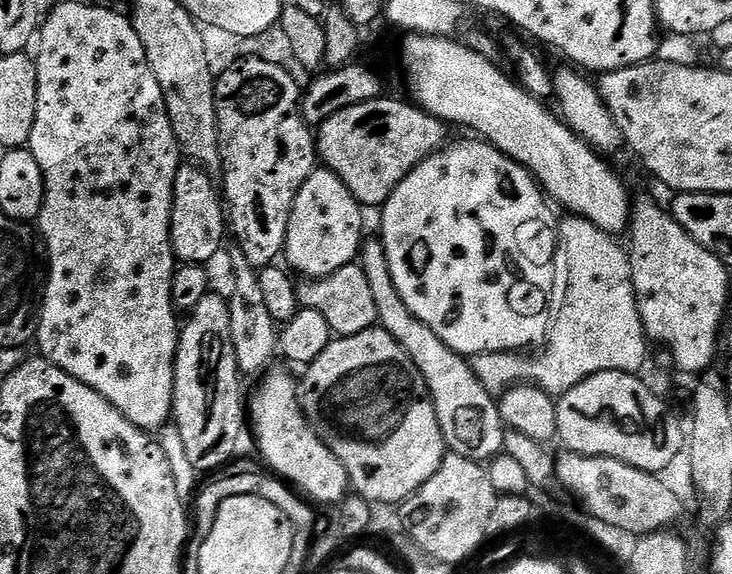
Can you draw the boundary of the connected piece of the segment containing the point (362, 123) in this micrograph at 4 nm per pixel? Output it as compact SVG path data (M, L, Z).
M381 98L378 100L367 100L361 104L350 106L346 110L338 110L326 122L318 126L318 135L316 136L316 151L323 167L329 168L354 194L354 198L365 209L379 209L390 198L390 194L410 174L418 165L422 163L427 156L433 156L445 147L449 139L449 125L437 116L432 116L425 112L423 108L415 103L403 104L400 100L387 100Z

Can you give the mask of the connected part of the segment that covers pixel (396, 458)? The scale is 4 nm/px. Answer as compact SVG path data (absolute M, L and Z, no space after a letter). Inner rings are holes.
M373 326L362 330L362 334L333 338L326 350L322 350L316 361L307 365L303 372L304 380L302 376L298 384L300 409L320 436L320 441L346 470L355 495L376 506L399 506L438 474L446 449L432 396L422 374L418 374L418 366L410 362L402 346L398 346L384 328Z

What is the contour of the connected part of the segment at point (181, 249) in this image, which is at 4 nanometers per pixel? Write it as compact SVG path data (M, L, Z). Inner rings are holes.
M191 162L181 163L178 174L174 178L174 198L172 199L172 249L176 251L177 261L184 264L204 266L207 261L225 247L226 240L226 208L222 203L221 193L214 185L213 177L203 167Z

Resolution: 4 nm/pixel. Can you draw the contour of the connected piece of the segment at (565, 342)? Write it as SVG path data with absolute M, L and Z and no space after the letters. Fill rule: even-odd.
M564 218L557 227L558 263L556 271L556 298L548 332L541 347L542 352L530 358L520 352L491 352L483 356L471 357L470 363L476 376L486 386L486 390L495 396L504 395L509 388L519 383L533 383L549 395L561 396L578 382L595 373L618 371L637 375L649 361L647 336L638 314L636 295L634 294L632 267L628 253L620 248L619 239L613 238L589 220Z

